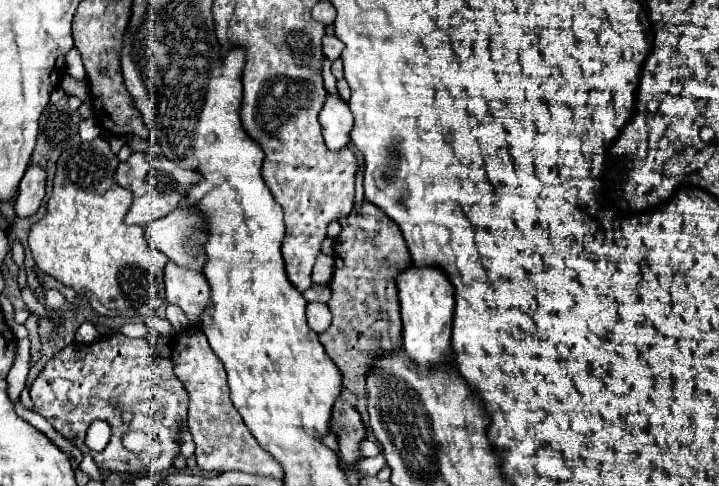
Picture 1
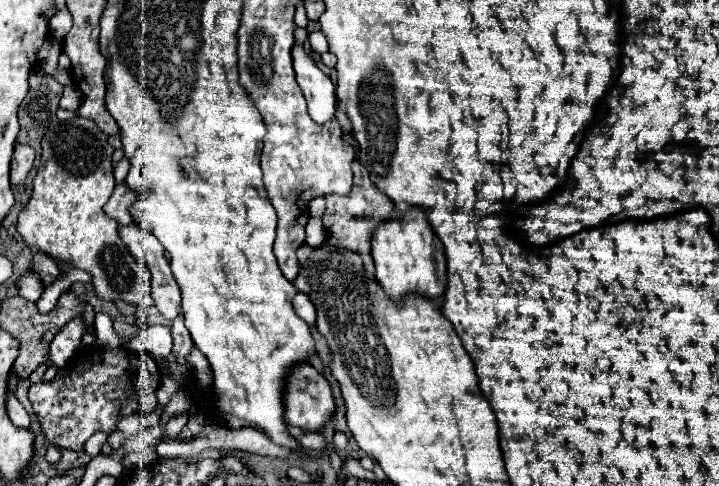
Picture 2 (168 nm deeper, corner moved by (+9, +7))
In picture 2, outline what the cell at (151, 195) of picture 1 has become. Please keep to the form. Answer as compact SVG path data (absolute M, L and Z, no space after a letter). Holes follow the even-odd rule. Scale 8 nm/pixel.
M117 184L111 198L107 200L103 212L109 218L117 220L119 224L131 224L131 220L133 220L131 218L131 206L135 200L137 200L137 192L125 188L125 184Z

